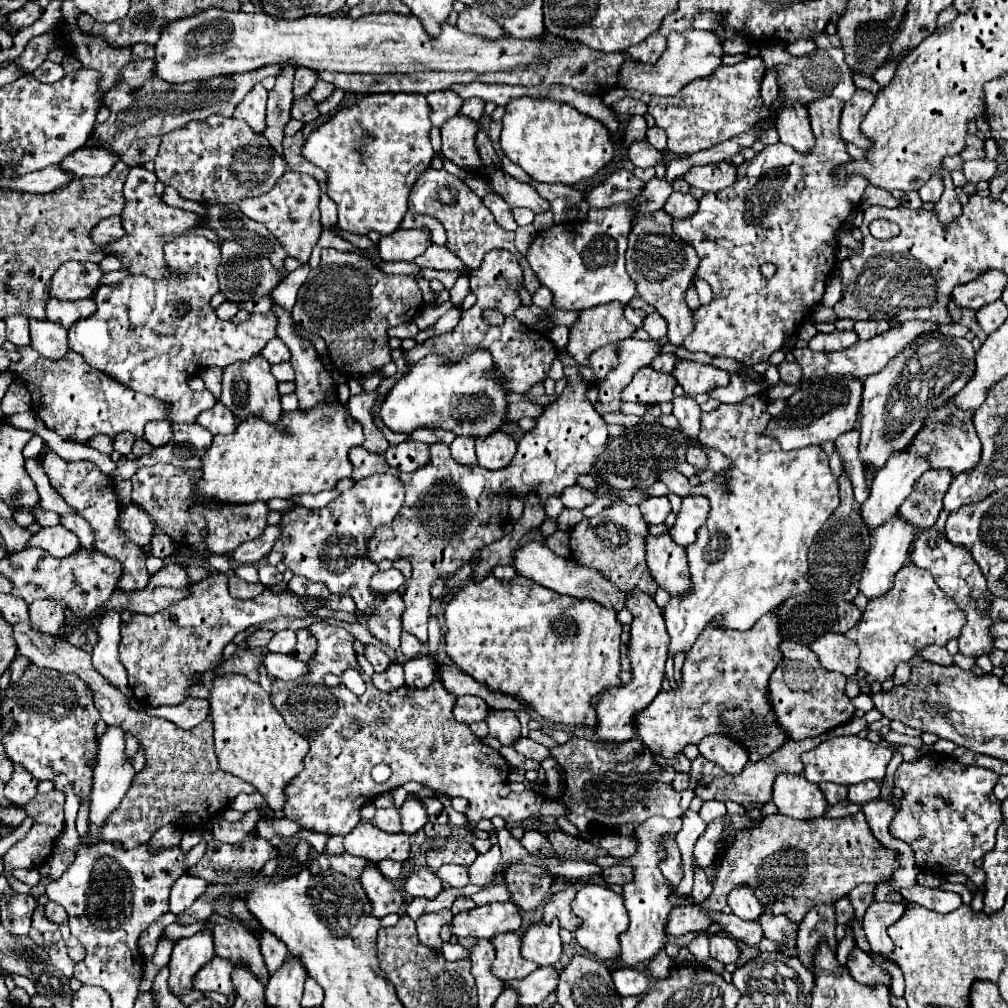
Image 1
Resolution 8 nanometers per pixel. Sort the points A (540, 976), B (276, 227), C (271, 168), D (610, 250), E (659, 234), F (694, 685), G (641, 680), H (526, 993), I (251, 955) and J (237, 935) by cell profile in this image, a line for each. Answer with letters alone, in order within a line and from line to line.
A H
B
C
D
E
F
G
I J

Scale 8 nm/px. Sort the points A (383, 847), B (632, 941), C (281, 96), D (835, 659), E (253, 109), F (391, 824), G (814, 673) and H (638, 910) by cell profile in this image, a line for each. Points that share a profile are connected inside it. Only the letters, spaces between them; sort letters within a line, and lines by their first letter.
A
B H
C
D
E
F
G

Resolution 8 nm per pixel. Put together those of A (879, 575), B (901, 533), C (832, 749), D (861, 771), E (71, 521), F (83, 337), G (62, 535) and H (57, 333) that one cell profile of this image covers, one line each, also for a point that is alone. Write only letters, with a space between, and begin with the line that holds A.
A B
C D
E
F
G
H

